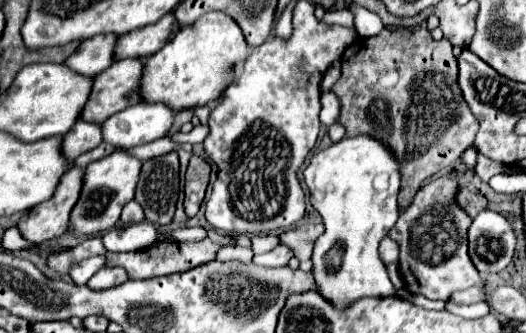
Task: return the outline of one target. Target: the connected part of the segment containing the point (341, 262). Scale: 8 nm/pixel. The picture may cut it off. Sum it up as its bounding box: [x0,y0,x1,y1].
[304,134,444,310]

